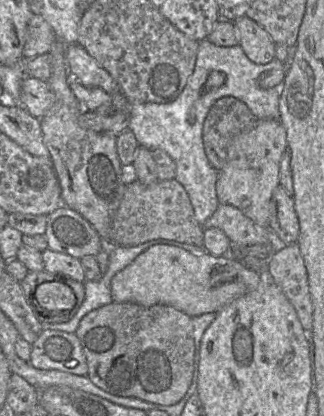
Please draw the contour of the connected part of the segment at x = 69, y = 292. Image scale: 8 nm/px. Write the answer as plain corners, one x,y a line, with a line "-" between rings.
44,269
29,271
21,285
42,325
68,322
77,313
85,297
83,282

